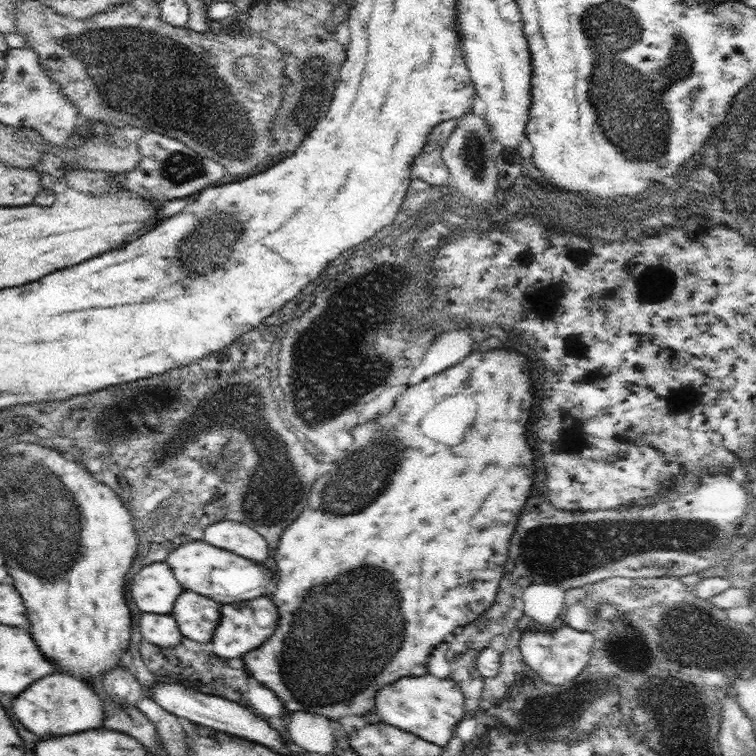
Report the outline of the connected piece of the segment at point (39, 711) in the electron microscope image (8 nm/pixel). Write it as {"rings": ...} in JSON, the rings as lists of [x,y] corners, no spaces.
{"rings":[[[64,672],[50,674],[42,680],[36,680],[30,688],[26,688],[14,702],[16,718],[39,738],[51,735],[64,736],[80,731],[90,731],[102,727],[105,719],[103,702],[92,690],[91,685]]]}

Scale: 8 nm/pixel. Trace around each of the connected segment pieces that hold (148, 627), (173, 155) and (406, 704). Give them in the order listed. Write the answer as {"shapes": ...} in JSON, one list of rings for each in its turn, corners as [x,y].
{"shapes":[[[[143,612],[139,623],[141,635],[149,642],[168,648],[181,644],[183,636],[172,614],[157,615]]],[[[146,130],[139,142],[139,151],[141,154],[139,165],[129,173],[116,173],[116,183],[120,182],[124,189],[131,190],[133,193],[156,202],[172,201],[173,199],[186,198],[186,196],[192,198],[201,190],[210,186],[216,186],[224,176],[229,176],[225,166],[222,166],[222,164],[218,164],[211,158],[204,158],[191,148],[188,148],[183,142],[158,132]]],[[[432,674],[399,678],[394,684],[380,688],[375,702],[376,712],[382,722],[398,726],[443,748],[446,748],[450,738],[455,736],[456,725],[465,716],[465,696],[462,690],[452,679],[441,679]]]]}

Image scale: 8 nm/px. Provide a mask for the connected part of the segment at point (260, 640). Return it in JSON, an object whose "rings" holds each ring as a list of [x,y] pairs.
{"rings":[[[268,596],[248,600],[242,606],[236,603],[222,604],[220,609],[220,622],[211,642],[214,655],[231,659],[242,658],[247,652],[264,644],[276,628],[278,628],[278,612],[276,606]]]}

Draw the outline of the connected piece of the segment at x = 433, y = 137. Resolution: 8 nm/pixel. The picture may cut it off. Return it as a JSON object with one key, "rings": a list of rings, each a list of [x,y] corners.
{"rings":[[[450,119],[440,124],[430,133],[422,152],[414,159],[413,169],[416,176],[431,186],[444,186],[450,178],[449,168],[441,157],[443,144],[456,129],[457,119]]]}

